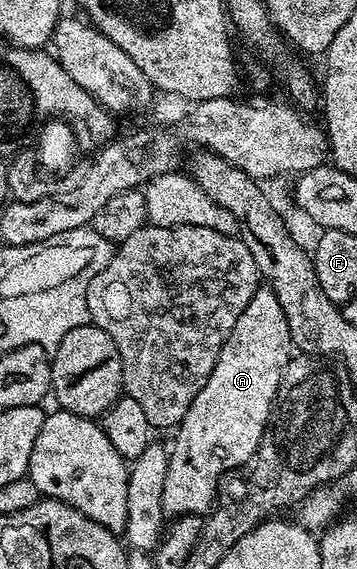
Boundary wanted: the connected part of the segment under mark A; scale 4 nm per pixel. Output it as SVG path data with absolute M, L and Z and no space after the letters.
M269 287L258 288L252 299L248 299L248 307L244 307L240 319L236 319L236 327L232 327L216 359L216 367L212 367L212 375L208 375L208 383L200 387L200 395L196 395L196 399L192 399L192 407L188 407L188 415L184 415L184 419L176 426L174 446L171 444L168 449L168 475L164 475L162 511L167 518L183 517L189 513L205 514L215 504L214 496L218 493L222 476L229 469L238 469L242 464L243 468L254 460L254 452L258 450L266 424L270 422L280 379L292 356L293 343L280 299Z

